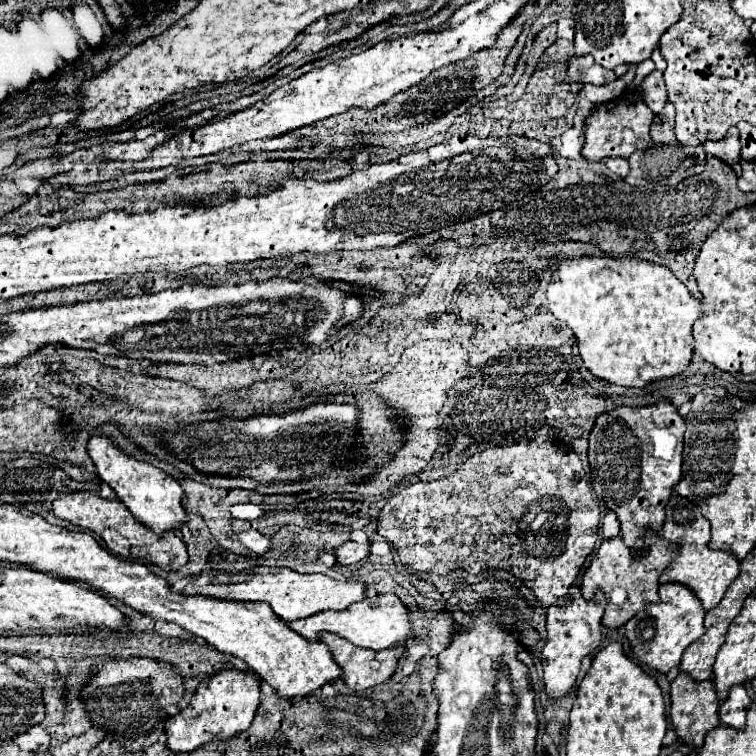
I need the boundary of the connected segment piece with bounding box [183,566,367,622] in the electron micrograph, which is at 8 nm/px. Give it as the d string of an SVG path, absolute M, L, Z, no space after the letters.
M259 566L255 572L225 572L225 570L203 570L189 582L183 594L203 594L213 598L229 600L251 600L251 602L269 602L273 612L285 620L293 622L297 618L307 618L323 610L343 610L353 602L365 598L367 584L357 580L333 580L325 574L301 574L291 568L271 568Z

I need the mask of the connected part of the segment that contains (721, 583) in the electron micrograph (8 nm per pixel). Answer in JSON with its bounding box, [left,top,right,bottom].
[659,494,739,610]

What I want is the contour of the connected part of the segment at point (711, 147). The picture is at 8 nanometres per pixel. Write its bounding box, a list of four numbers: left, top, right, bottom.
[703,126,741,176]

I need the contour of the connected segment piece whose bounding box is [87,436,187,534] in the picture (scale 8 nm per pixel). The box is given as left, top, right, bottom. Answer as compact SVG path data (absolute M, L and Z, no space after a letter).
M91 436L89 444L87 444L87 452L97 468L97 474L103 482L107 482L117 498L129 508L129 512L145 526L149 526L155 534L161 534L167 528L179 528L185 520L185 508L181 504L183 498L183 488L179 486L179 482L165 474L161 468L143 462L135 456L125 454L111 436Z

